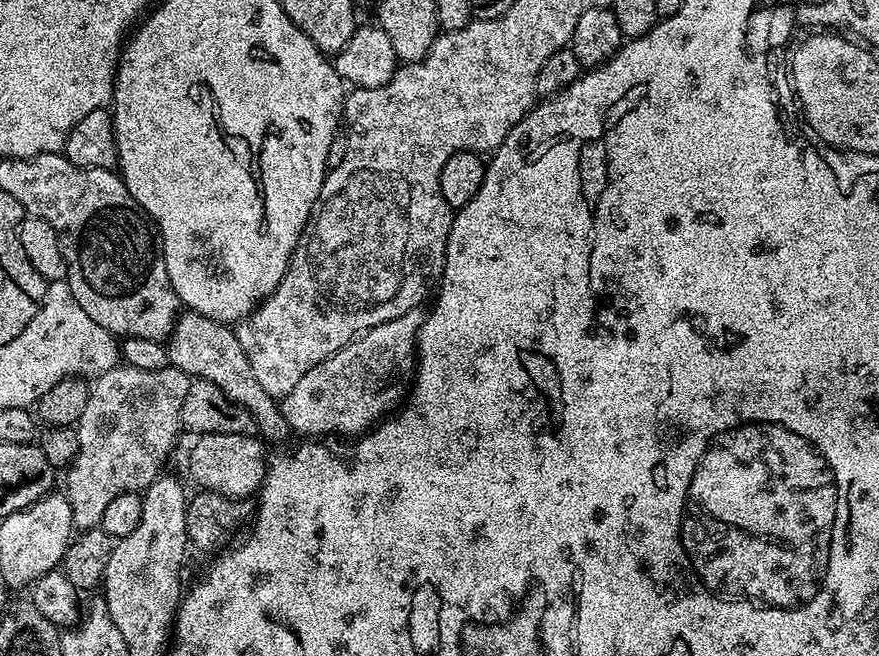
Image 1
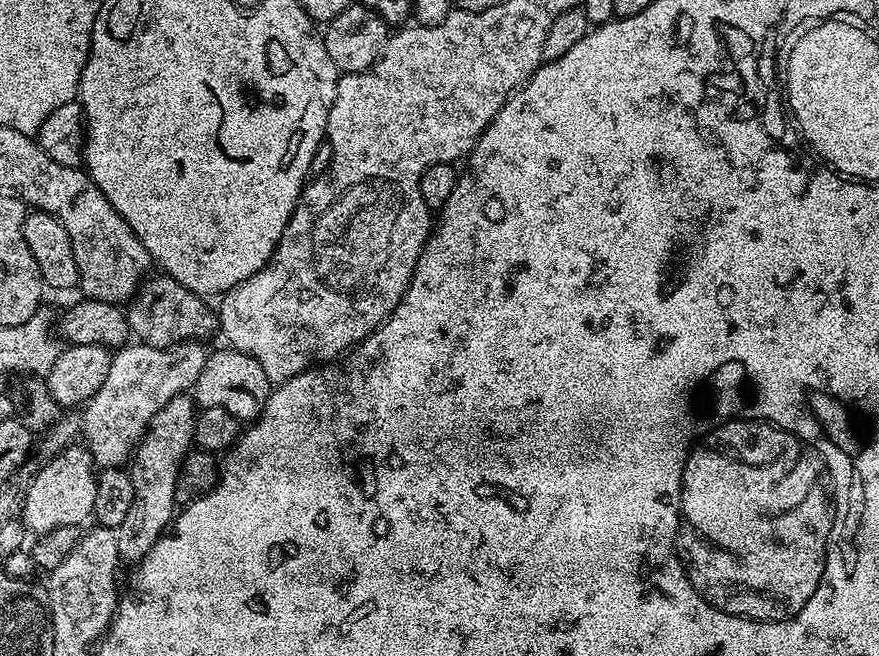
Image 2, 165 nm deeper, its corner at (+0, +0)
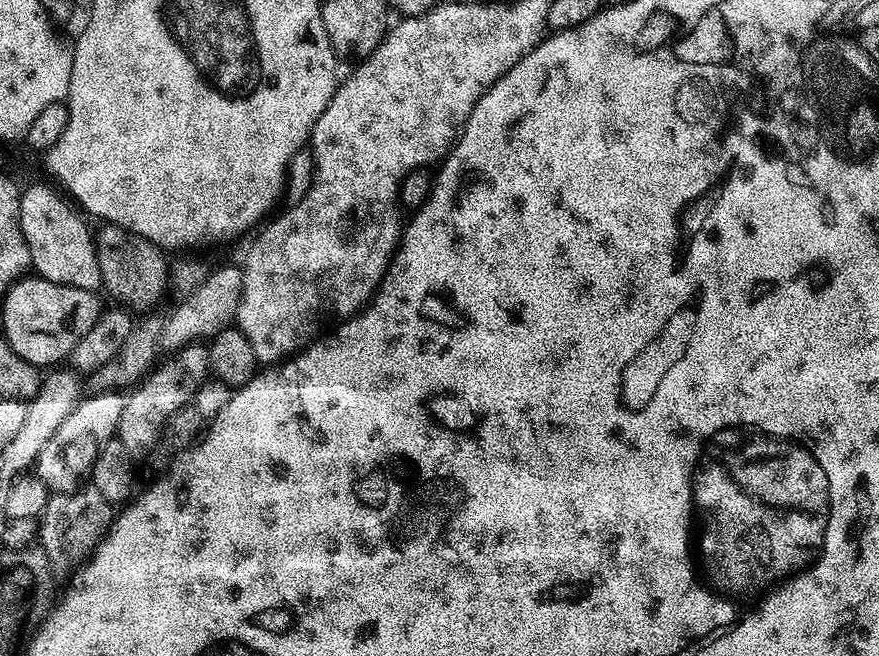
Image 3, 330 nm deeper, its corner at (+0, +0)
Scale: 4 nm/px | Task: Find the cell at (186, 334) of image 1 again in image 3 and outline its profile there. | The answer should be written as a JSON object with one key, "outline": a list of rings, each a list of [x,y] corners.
{"outline":[[[101,223],[94,232],[96,257],[103,291],[117,296],[119,303],[133,313],[144,314],[160,300],[168,288],[168,260],[156,244],[117,224]]]}

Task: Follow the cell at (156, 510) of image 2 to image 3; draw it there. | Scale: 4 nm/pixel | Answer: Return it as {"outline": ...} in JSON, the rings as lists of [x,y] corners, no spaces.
{"outline":[[[193,342],[185,344],[183,348],[177,348],[168,355],[172,356],[166,357],[167,355],[165,355],[153,367],[152,371],[127,393],[124,405],[122,406],[122,418],[118,418],[116,436],[133,454],[140,454],[140,452],[141,454],[147,454],[151,452],[156,447],[157,441],[161,439],[164,425],[167,424],[169,418],[180,408],[191,405],[196,391],[202,386],[204,380],[209,379],[208,349],[203,343]]]}

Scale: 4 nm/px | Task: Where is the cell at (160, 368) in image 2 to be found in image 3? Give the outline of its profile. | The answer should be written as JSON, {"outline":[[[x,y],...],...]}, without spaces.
{"outline":[[[228,264],[225,268],[220,268],[217,272],[212,272],[208,277],[206,276],[185,295],[189,296],[173,310],[172,314],[167,315],[162,330],[162,338],[167,347],[170,346],[169,349],[175,350],[183,348],[185,344],[207,341],[235,321],[244,285],[243,267],[236,265],[235,268],[234,265]]]}

